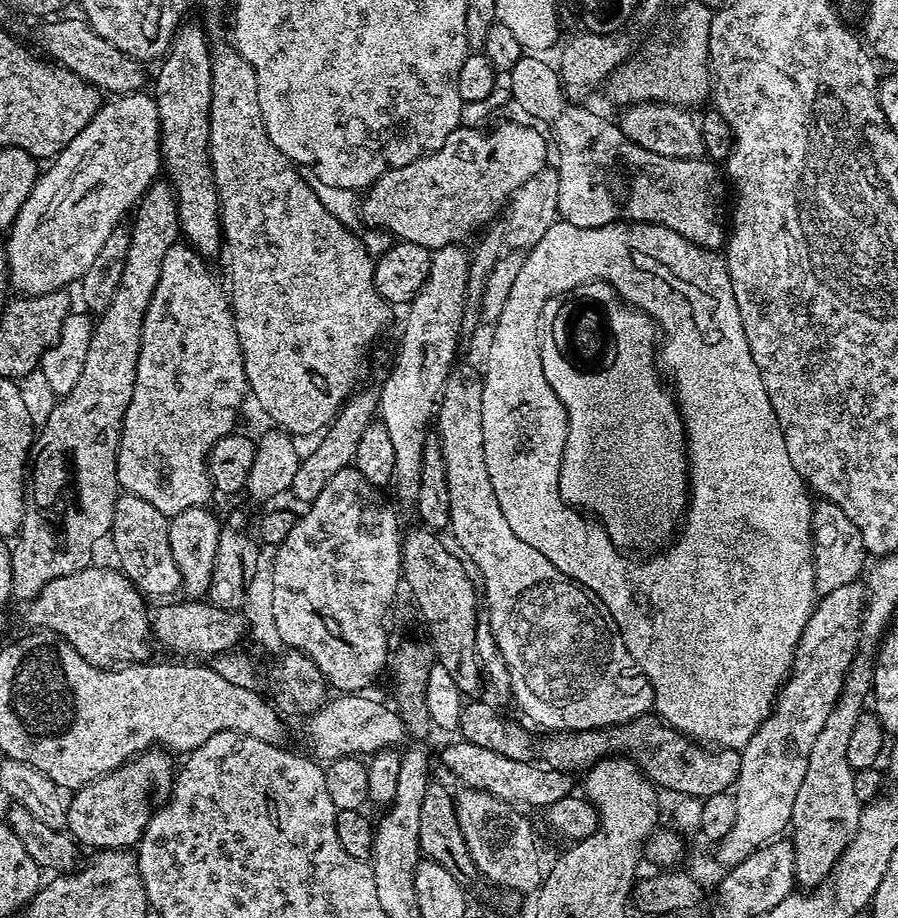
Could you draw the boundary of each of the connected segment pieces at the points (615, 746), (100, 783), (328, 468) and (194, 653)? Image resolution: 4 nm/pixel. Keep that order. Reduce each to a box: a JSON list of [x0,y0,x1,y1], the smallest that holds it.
[[540,714,741,799],[67,746,174,850],[289,388,379,504],[151,602,249,658]]

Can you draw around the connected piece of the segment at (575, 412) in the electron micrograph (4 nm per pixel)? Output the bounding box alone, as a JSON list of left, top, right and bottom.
[540,280,690,550]

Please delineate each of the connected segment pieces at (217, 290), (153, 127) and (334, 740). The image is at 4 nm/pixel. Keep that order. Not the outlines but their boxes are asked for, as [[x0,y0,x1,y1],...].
[[116,242,250,518],[6,91,161,296],[303,694,407,762]]

